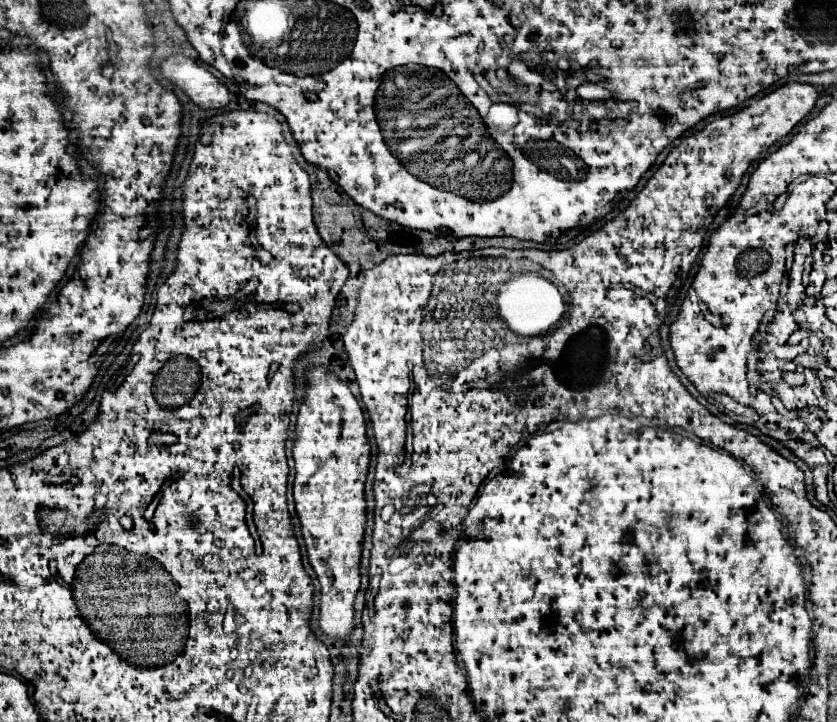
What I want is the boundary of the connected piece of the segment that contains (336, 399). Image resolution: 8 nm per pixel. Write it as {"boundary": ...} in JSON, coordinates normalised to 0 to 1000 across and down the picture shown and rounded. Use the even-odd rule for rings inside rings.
{"boundary":[[[389,510],[368,515],[366,554],[351,609],[351,693],[368,773],[382,803],[382,870],[389,881],[416,884],[423,870],[423,828],[430,814],[430,773],[437,737],[435,668],[442,643],[435,571],[413,529]]]}

